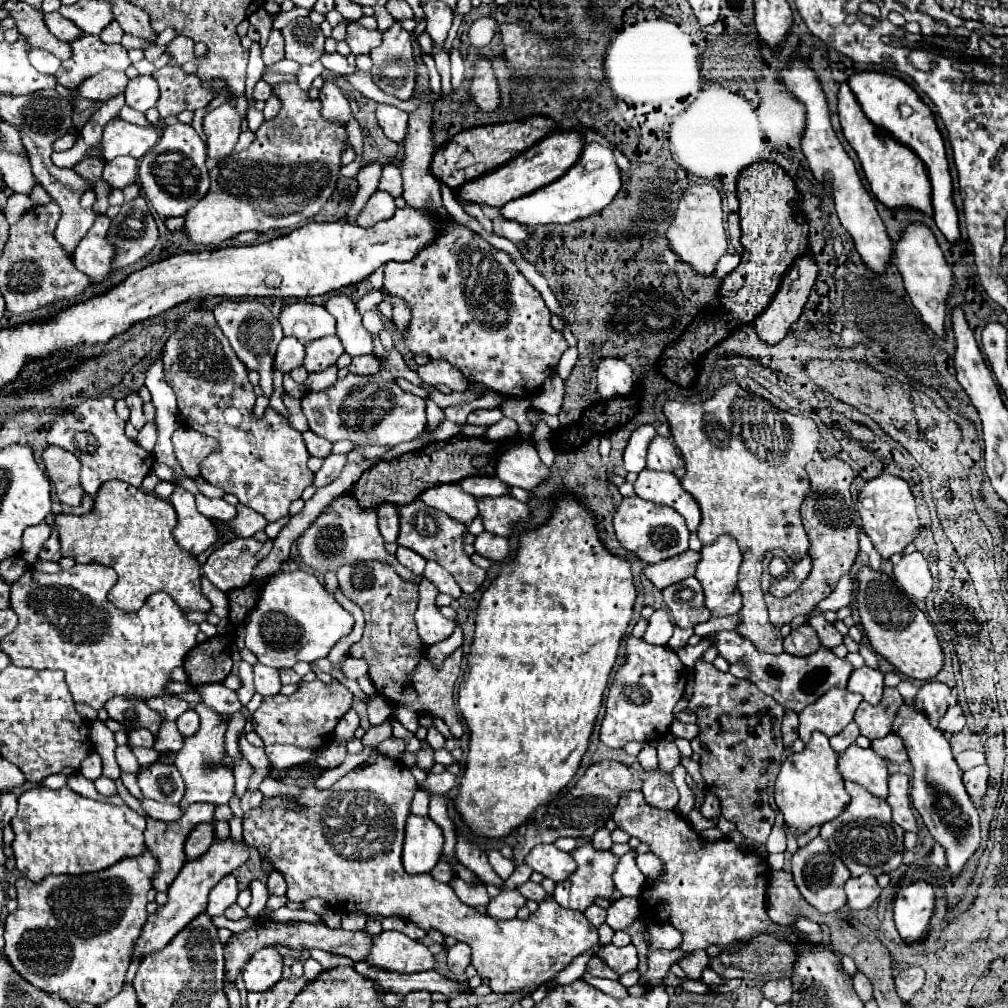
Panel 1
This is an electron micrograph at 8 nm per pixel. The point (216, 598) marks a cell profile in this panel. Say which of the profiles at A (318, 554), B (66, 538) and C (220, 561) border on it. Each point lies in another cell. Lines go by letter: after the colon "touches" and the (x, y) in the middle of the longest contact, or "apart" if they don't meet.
A: apart
B: touches (204, 595)
C: touches (213, 583)

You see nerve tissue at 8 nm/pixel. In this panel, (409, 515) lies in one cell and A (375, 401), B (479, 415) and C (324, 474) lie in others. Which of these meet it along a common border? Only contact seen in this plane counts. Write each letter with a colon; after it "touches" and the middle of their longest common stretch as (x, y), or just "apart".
A: apart
B: apart
C: apart

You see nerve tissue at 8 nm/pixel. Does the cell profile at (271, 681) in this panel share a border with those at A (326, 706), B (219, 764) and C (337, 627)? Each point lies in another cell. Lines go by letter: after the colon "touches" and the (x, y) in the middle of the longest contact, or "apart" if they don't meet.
A: touches (272, 695)
B: apart
C: touches (269, 666)

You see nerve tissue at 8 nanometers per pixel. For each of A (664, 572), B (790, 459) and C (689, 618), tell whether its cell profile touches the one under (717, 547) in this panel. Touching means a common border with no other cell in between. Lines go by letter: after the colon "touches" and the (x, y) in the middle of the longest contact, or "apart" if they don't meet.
A: touches (696, 564)
B: touches (739, 565)
C: touches (703, 596)

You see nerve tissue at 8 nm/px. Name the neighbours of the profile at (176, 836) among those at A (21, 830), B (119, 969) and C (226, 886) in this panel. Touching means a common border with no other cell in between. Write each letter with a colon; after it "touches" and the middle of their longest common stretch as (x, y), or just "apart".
A: touches (143, 831)
B: touches (157, 862)
C: apart

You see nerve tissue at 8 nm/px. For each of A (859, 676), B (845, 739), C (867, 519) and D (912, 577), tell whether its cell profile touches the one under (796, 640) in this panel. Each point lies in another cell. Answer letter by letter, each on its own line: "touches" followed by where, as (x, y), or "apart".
A: apart
B: apart
C: apart
D: apart

